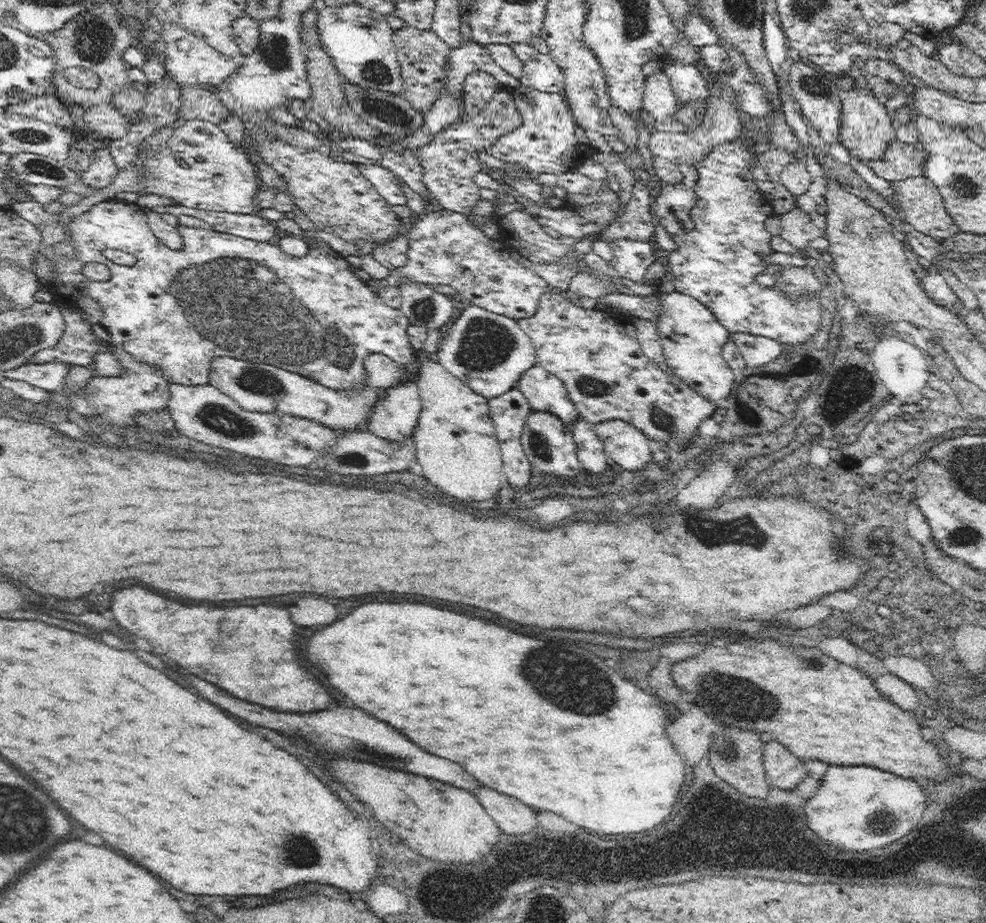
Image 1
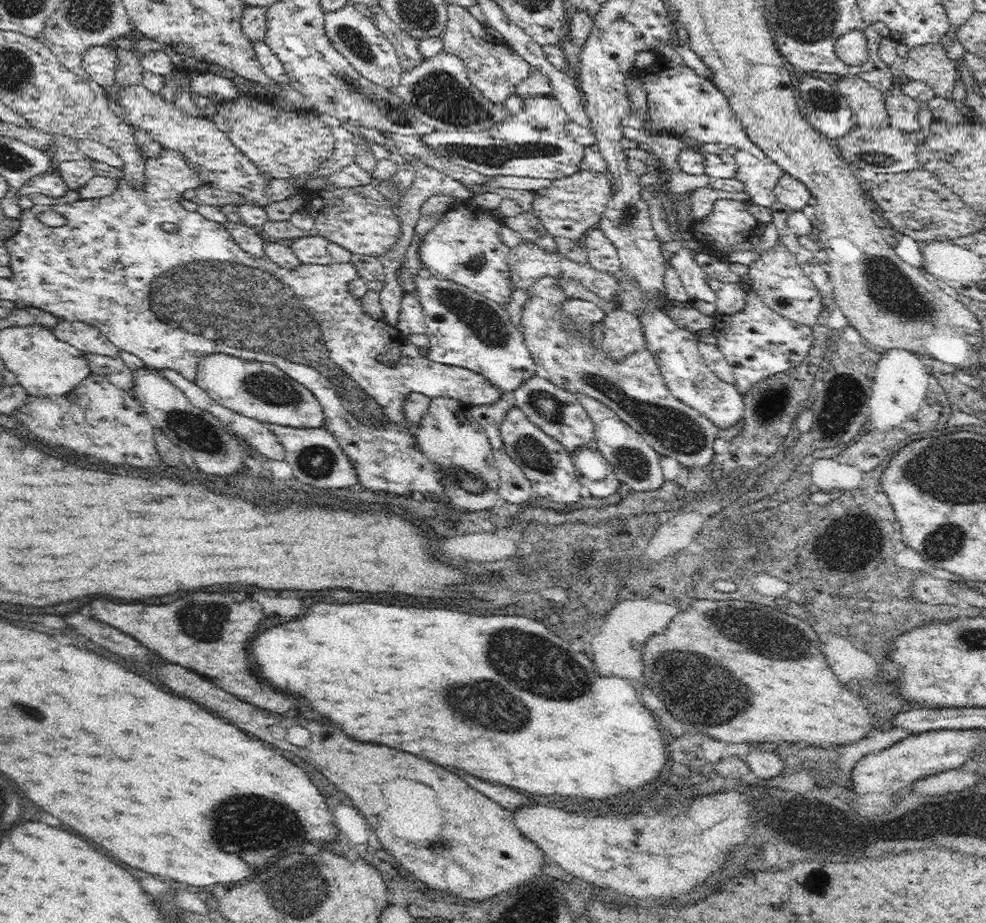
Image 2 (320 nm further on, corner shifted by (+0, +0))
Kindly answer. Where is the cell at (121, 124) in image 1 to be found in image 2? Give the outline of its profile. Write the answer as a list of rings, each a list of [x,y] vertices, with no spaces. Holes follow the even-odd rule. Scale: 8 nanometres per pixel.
[[[96,45],[89,48],[84,53],[81,66],[104,89],[111,86],[118,67],[114,46]]]

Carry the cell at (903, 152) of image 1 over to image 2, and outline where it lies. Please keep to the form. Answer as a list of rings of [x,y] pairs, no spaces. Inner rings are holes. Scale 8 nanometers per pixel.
[[[889,120],[878,128],[855,125],[848,134],[837,139],[835,145],[839,154],[842,154],[849,164],[854,163],[858,169],[869,168],[876,174],[894,174],[920,167],[917,156],[914,156],[914,141],[913,137],[910,137],[910,132],[892,126]]]

